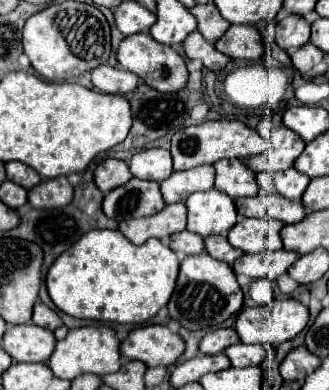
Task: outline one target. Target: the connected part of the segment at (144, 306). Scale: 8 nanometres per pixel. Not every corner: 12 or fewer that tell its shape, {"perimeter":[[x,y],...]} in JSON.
{"perimeter":[[95,229],[45,285],[71,317],[141,325],[169,303],[179,259]]}

